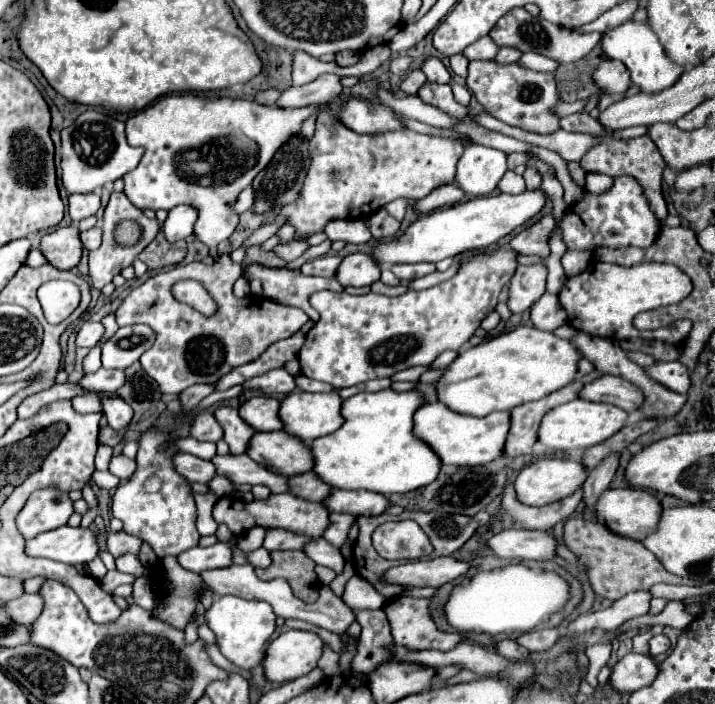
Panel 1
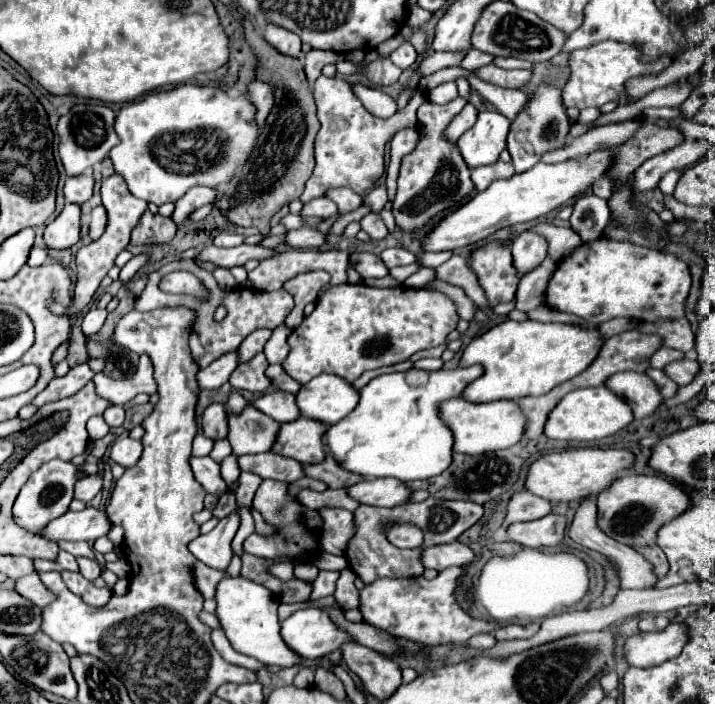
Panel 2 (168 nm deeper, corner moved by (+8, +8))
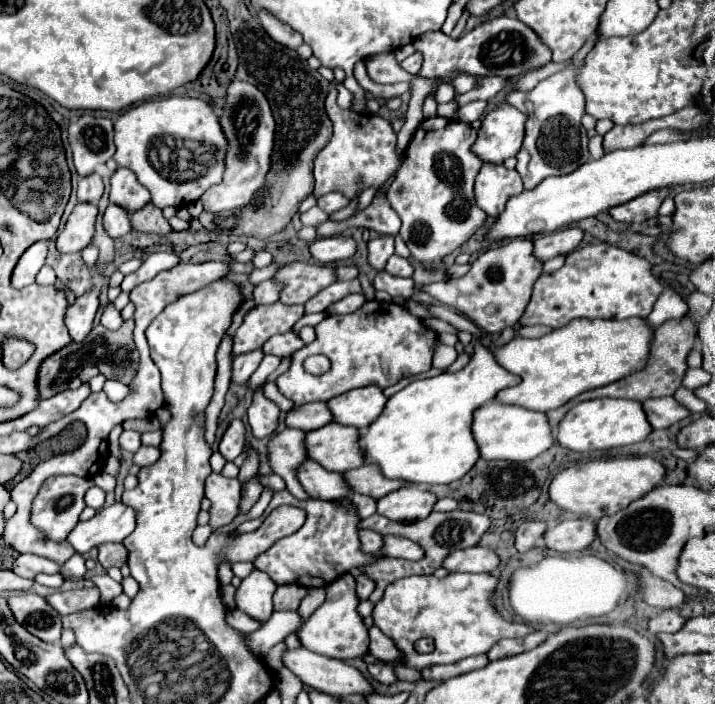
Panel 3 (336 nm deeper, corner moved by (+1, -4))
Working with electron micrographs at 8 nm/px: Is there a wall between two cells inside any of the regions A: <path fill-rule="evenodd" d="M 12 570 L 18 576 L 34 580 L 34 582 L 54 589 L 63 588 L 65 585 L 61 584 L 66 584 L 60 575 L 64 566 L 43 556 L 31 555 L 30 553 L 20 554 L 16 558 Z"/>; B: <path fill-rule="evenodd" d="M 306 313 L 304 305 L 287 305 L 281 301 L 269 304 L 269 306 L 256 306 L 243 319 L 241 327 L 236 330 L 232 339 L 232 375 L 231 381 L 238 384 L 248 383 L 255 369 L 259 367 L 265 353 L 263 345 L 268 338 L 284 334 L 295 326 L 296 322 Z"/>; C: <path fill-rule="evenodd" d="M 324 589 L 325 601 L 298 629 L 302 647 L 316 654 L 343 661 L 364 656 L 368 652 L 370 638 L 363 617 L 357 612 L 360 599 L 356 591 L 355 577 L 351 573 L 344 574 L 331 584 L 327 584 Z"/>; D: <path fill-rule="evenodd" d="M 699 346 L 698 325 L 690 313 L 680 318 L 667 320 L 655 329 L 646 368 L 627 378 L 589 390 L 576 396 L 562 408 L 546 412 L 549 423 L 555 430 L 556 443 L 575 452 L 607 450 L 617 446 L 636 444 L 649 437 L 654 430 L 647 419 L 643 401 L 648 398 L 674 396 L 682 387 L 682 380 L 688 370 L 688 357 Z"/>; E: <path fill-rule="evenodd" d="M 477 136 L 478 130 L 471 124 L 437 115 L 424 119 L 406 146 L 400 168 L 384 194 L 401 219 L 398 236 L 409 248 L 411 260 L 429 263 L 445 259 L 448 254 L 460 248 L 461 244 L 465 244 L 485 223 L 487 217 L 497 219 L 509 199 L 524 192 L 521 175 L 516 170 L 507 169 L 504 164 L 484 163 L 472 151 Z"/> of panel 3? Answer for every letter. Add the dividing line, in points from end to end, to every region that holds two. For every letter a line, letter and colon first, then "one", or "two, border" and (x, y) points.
A: two, border (59, 573), (49, 574), (40, 572), (34, 579)
B: two, border (261, 348), (251, 349), (233, 357)
C: one
D: two, border (641, 403), (635, 399), (607, 396), (584, 399), (575, 403), (562, 416), (556, 429)
E: two, border (483, 162), (474, 177), (473, 197), (476, 204), (488, 216)

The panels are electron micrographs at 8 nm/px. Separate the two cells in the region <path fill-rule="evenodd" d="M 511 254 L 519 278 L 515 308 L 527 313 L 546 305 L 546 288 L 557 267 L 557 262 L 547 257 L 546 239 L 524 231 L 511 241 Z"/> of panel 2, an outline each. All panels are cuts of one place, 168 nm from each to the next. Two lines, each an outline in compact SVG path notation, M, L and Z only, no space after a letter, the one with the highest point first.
M524 231L511 241L511 254L516 275L522 279L547 258L546 239L534 232Z
M547 257L540 266L519 279L515 308L527 313L546 305L546 288L548 288L550 277L556 271L556 267L557 262Z

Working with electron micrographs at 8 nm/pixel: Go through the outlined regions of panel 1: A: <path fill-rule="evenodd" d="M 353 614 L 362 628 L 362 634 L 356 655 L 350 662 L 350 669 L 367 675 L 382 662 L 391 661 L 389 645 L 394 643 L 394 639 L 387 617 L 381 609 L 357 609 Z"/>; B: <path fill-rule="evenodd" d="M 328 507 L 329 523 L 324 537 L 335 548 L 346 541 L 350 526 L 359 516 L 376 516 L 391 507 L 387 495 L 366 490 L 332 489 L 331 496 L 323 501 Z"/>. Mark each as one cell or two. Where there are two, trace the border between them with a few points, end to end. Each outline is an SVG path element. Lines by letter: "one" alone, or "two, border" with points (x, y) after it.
A: one
B: two, border (328, 512), (343, 511), (351, 513), (356, 517)

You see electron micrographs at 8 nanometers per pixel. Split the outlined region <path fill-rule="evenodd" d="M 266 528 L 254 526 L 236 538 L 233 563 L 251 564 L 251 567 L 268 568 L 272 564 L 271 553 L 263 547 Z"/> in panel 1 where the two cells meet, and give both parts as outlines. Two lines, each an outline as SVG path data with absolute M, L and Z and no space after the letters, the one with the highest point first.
M254 526L237 536L235 548L238 552L248 554L257 548L263 547L264 537L266 537L266 528Z
M261 547L246 554L233 551L233 563L235 564L251 564L251 567L256 568L268 568L272 564L271 553L266 548Z

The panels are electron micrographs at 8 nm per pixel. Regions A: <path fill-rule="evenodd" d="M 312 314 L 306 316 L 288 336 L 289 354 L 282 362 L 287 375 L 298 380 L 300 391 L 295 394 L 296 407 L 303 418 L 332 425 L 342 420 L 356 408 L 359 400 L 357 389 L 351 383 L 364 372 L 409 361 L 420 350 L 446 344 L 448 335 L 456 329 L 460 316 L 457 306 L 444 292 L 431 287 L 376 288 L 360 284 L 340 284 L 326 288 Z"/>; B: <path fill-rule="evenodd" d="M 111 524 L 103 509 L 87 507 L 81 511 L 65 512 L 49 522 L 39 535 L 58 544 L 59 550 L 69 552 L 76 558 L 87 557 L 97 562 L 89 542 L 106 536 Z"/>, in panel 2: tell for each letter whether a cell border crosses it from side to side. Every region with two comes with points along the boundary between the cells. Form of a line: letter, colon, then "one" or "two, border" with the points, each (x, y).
A: two, border (350, 383), (339, 375), (321, 373), (301, 385)
B: two, border (57, 543), (62, 540), (77, 541), (80, 539), (88, 543)

